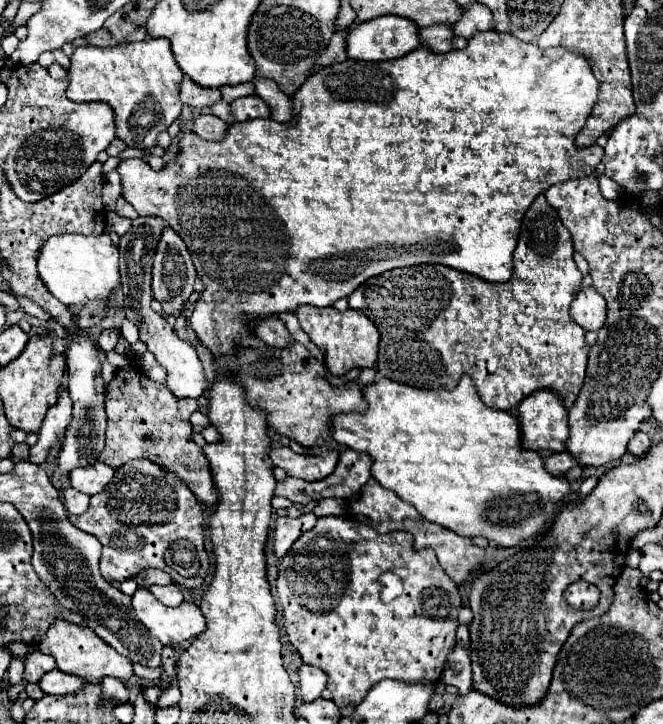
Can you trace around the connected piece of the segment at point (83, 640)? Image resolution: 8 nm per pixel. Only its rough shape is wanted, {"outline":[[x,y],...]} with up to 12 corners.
{"outline":[[54,620],[38,650],[98,684],[128,680],[132,662],[88,626]]}

